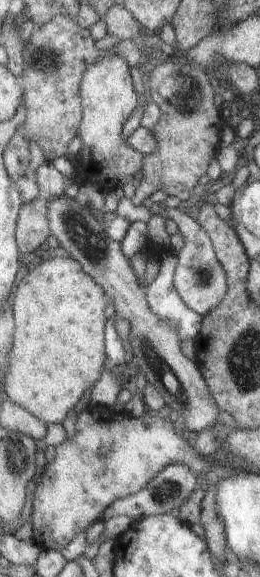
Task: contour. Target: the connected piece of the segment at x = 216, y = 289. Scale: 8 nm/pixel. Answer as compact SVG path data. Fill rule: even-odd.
M165 207L162 212L167 218L172 218L175 221L185 240L183 248L179 250L179 253L176 253L175 290L177 290L177 294L179 294L181 300L193 312L203 317L205 314L213 311L213 308L217 308L219 302L225 298L225 290L227 290L225 271L219 260L217 260L211 238L207 236L207 233L197 221L189 217L183 210L175 207Z

